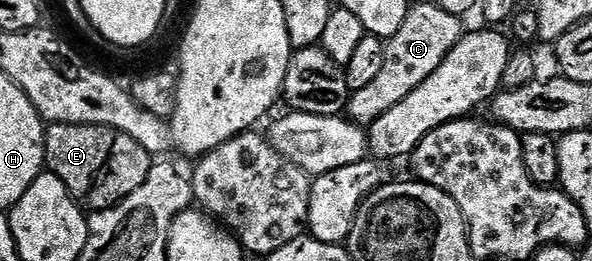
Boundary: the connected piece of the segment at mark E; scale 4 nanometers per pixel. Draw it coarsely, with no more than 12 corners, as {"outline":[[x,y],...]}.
{"outline":[[51,123],[45,167],[90,212],[115,206],[154,162],[114,127]]}

